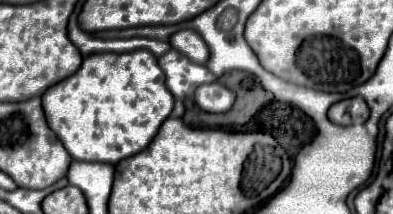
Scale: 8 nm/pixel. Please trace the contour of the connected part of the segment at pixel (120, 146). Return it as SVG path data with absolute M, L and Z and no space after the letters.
M130 51L130 53L92 53L86 55L78 71L52 87L42 95L44 115L54 127L58 139L70 153L72 159L78 161L102 161L116 165L118 161L136 155L142 151L152 137L156 135L162 121L170 115L174 107L174 99L170 91L166 91L166 83L162 79L162 69L150 51Z

